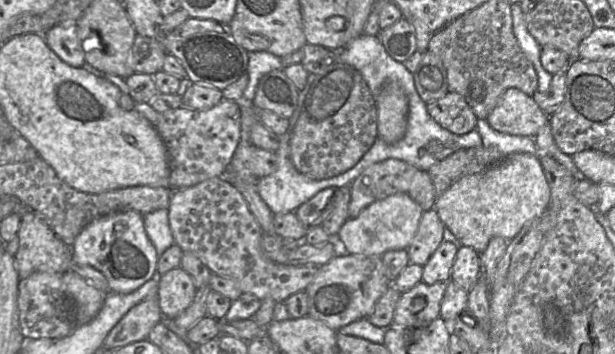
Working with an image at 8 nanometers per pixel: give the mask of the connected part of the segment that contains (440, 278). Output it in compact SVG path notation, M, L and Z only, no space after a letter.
M443 240L429 260L423 265L422 281L427 284L447 283L450 280L458 247Z

